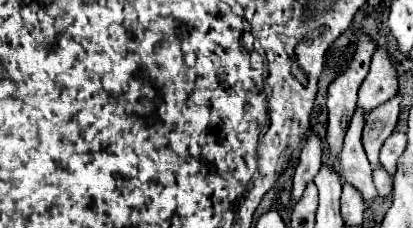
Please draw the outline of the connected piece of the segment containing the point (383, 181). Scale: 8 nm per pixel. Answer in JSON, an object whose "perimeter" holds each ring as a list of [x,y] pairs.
{"perimeter":[[[382,166],[374,168],[374,184],[376,184],[378,194],[382,198],[386,198],[386,196],[392,194],[392,176],[388,176],[388,172]]]}

